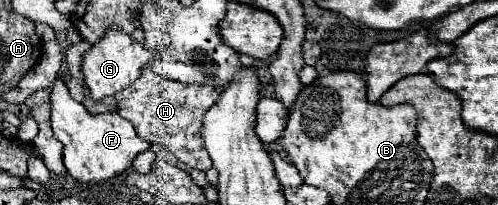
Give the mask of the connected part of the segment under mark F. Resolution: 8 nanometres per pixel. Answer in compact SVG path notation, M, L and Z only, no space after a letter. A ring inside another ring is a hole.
M56 78L50 102L52 104L50 126L54 130L54 136L64 144L64 166L68 174L78 182L102 182L116 178L132 168L132 162L140 152L150 148L150 144L142 140L136 134L134 126L118 112L90 116L80 102L70 98L62 78Z

